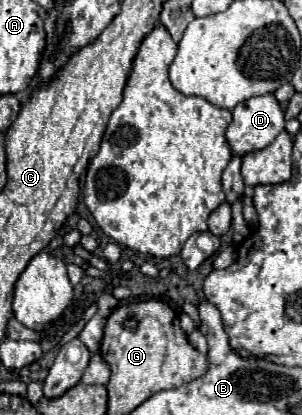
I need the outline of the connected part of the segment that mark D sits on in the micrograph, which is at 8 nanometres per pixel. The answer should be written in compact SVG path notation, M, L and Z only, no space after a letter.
M274 94L254 96L240 102L232 112L232 122L226 130L226 142L232 156L246 156L266 148L284 130L284 112Z

